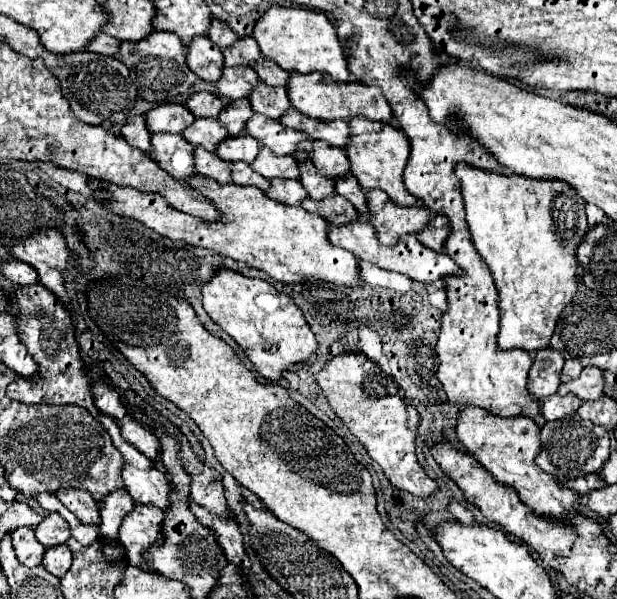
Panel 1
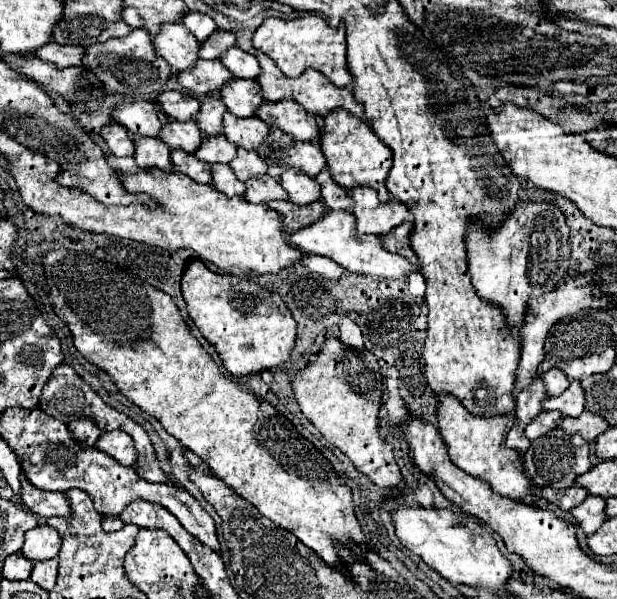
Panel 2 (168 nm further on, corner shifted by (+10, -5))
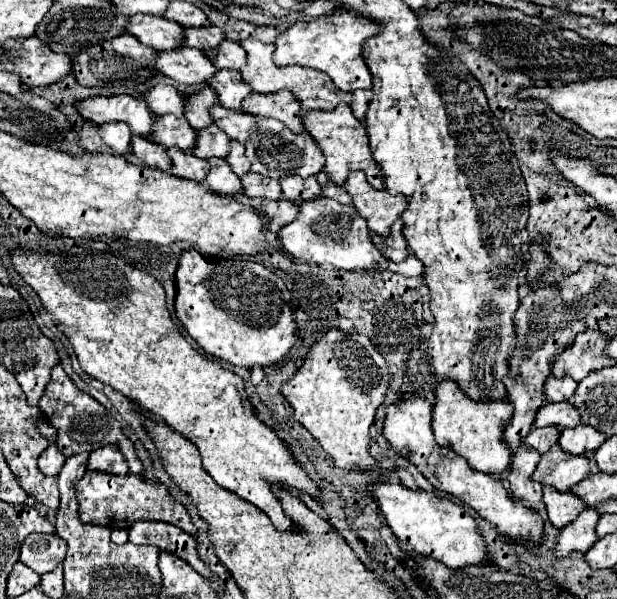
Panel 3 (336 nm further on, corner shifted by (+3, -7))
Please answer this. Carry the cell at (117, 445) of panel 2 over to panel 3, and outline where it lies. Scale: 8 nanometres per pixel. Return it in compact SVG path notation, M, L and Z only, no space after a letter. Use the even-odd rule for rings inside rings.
M108 444L108 446L102 446L94 452L90 452L88 470L124 476L124 474L128 474L128 462L126 462L122 450L118 448L118 444Z

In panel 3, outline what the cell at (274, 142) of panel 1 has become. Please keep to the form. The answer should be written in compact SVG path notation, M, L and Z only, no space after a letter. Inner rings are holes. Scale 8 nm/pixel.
M216 104L216 108L212 108L212 118L214 124L226 132L232 140L238 140L240 144L244 144L250 134L256 130L256 116L246 114L246 112L228 112L228 108Z

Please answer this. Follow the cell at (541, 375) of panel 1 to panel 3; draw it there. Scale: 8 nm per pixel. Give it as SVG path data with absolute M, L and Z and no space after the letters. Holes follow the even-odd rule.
M524 444L518 446L516 456L512 458L512 468L508 470L508 486L514 498L518 500L530 500L540 502L542 500L542 486L540 482L532 482L532 472L540 460L540 454L532 448L526 448Z

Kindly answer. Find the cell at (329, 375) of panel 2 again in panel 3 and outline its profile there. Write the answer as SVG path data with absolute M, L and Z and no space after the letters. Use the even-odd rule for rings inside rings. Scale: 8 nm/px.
M330 330L322 340L318 340L308 352L302 368L292 380L282 386L282 394L292 404L294 418L320 442L328 456L334 458L338 468L348 470L370 470L380 462L370 454L370 426L378 406L384 402L388 390L388 366L378 348L364 334L346 334L342 330Z

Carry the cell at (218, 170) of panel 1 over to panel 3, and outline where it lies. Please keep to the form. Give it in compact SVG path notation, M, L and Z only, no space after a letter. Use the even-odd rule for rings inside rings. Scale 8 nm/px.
M170 148L168 150L170 158L172 158L172 174L180 176L180 178L190 178L196 182L204 182L210 170L210 164L202 158L196 158L190 152L184 152L180 148Z

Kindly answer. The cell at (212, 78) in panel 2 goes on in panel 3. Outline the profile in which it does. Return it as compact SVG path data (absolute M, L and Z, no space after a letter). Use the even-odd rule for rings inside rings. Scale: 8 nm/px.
M180 48L180 52L162 52L156 58L156 68L170 76L172 80L188 86L206 84L210 76L218 72L218 68L204 56L202 52L196 52L194 48Z

